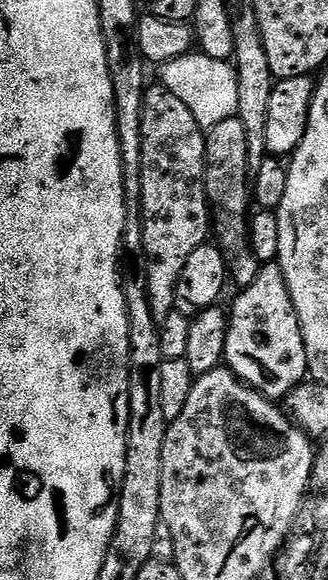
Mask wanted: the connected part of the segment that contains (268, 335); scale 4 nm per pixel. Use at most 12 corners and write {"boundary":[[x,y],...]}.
{"boundary":[[264,264],[229,315],[225,363],[274,401],[306,382],[281,266]]}

